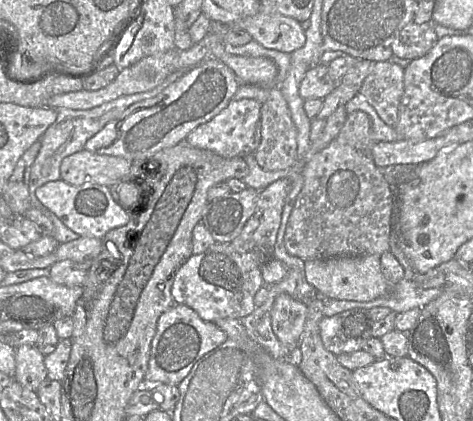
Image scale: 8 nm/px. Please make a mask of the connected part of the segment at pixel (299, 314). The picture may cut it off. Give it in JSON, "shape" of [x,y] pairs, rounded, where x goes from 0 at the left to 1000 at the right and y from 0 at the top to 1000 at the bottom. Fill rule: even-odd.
{"shape":[[[605,696],[581,710],[573,739],[575,784],[611,838],[632,822],[649,753],[651,727]]]}

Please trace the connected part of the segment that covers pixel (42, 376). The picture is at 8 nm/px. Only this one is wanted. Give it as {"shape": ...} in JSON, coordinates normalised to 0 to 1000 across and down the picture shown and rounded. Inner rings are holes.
{"shape":[[[47,819],[32,827],[32,834],[34,884],[27,903],[76,931],[99,900],[95,846],[76,819]]]}

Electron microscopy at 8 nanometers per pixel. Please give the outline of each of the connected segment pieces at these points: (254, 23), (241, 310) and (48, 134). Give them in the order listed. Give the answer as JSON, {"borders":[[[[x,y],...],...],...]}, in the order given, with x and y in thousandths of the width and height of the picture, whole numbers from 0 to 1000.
{"borders":[[[[548,26],[484,62],[484,74],[488,69],[518,71],[556,112],[609,128],[638,114],[647,100],[645,71],[636,55],[590,33]]],[[[455,575],[433,599],[408,603],[376,641],[362,696],[372,722],[406,732],[438,765],[510,758],[539,736],[537,705],[560,675],[550,634],[531,610],[497,596],[486,577]]],[[[374,166],[362,173],[338,202],[326,211],[277,226],[256,228],[214,252],[186,261],[152,261],[142,257],[121,259],[116,290],[85,325],[87,352],[68,392],[61,454],[68,492],[91,501],[114,534],[112,563],[125,580],[144,577],[169,561],[146,544],[116,508],[101,501],[76,468],[76,451],[89,439],[129,425],[127,394],[135,375],[180,354],[182,337],[207,316],[226,292],[256,273],[271,254],[290,242],[319,235],[338,223],[353,204],[381,188],[397,166]]]]}

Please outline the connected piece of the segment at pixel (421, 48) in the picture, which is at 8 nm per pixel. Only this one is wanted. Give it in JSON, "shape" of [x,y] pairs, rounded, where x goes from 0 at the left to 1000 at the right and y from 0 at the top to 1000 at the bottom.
{"shape":[[[865,55],[831,100],[831,135],[877,143],[899,133],[926,97],[913,55]]]}

